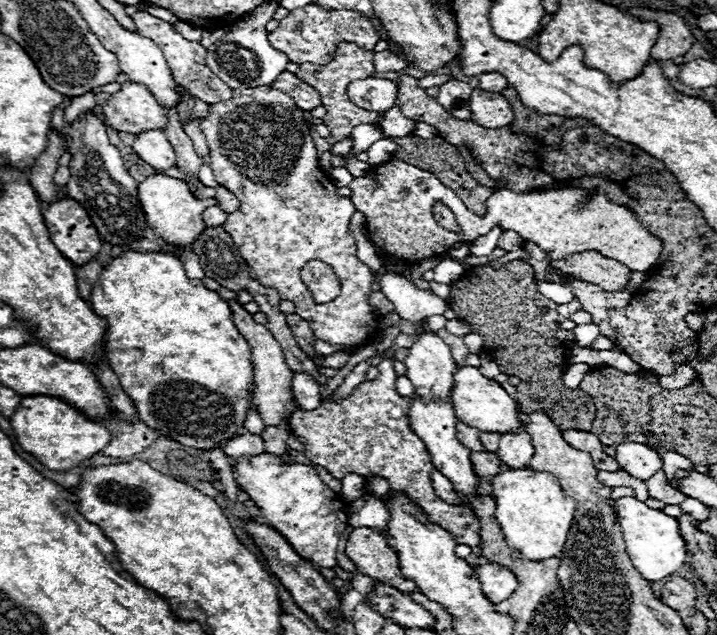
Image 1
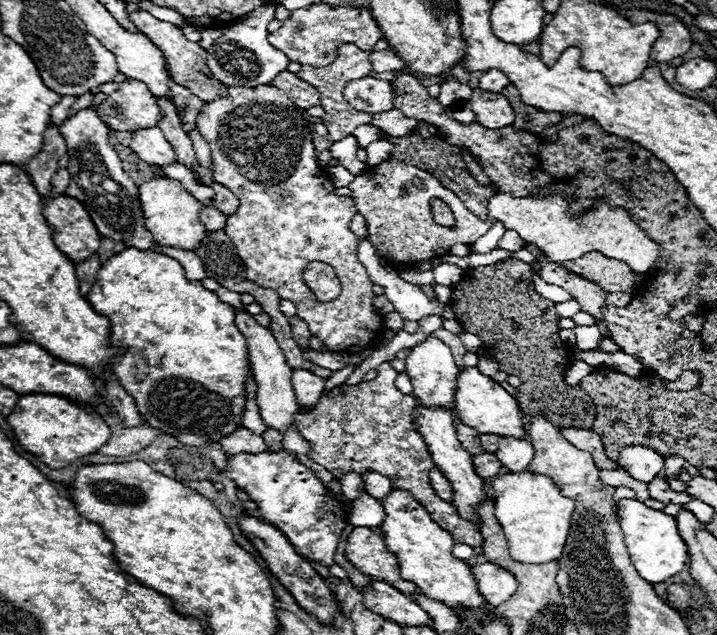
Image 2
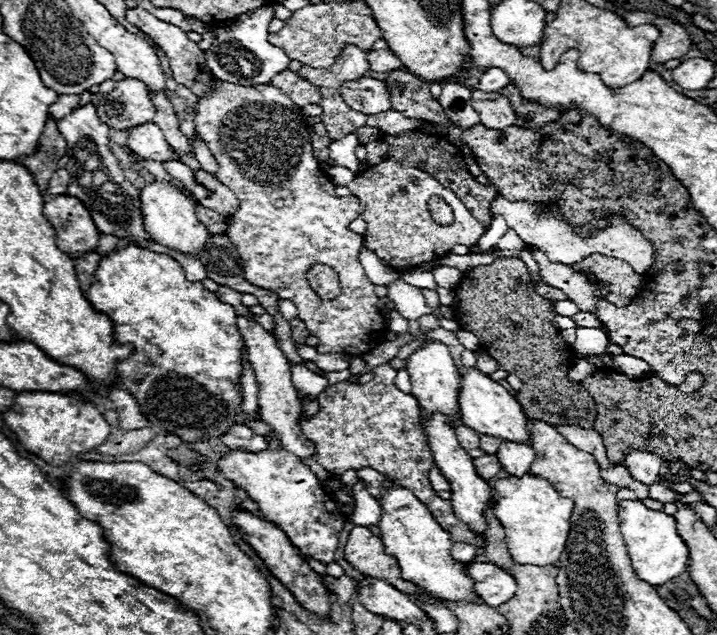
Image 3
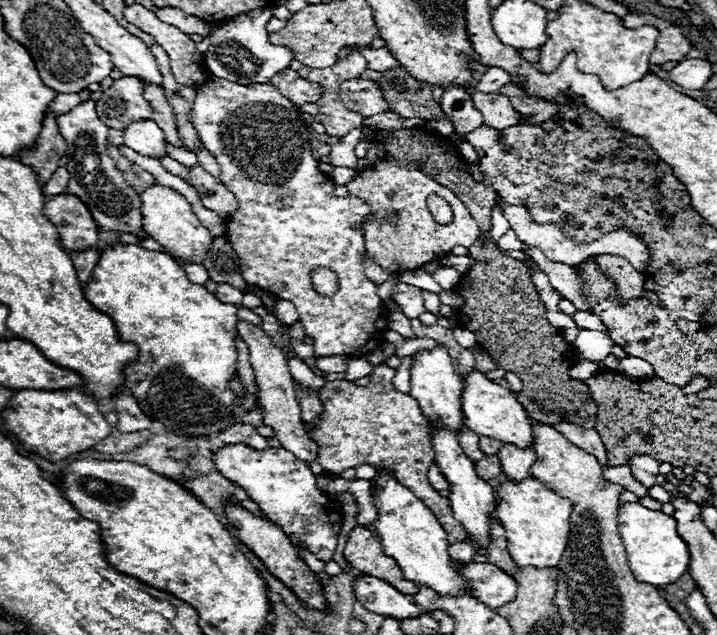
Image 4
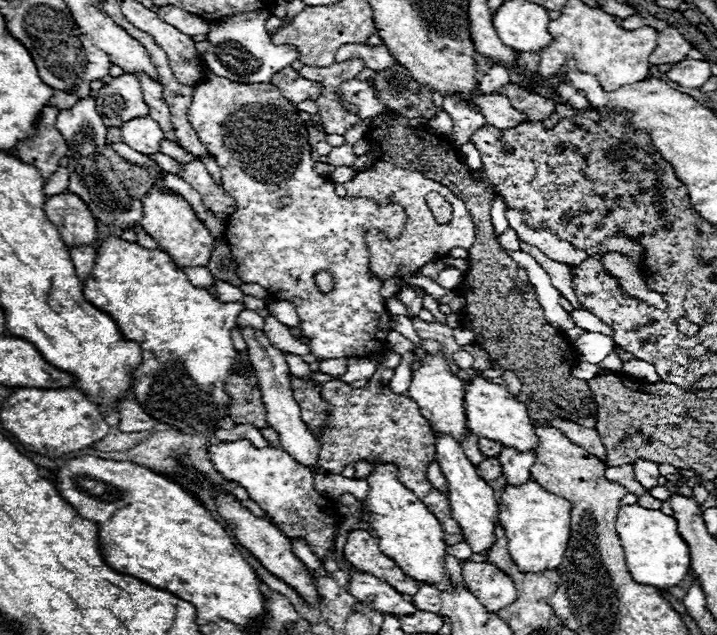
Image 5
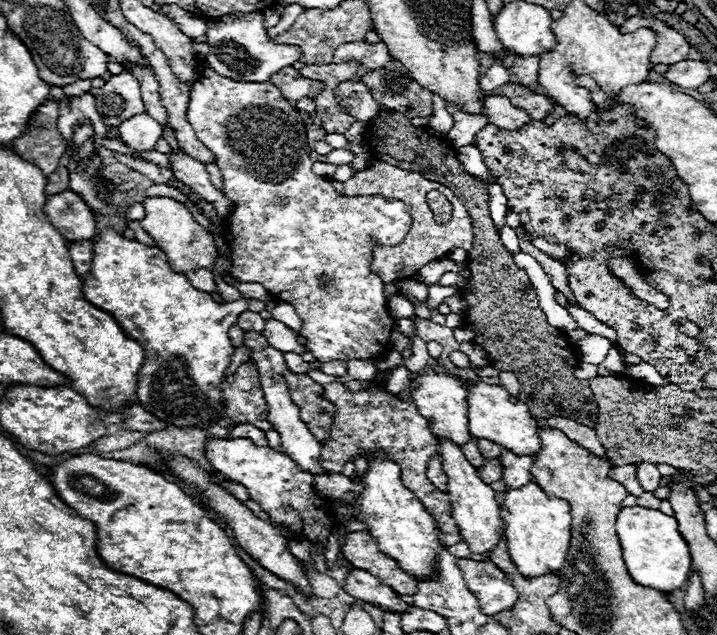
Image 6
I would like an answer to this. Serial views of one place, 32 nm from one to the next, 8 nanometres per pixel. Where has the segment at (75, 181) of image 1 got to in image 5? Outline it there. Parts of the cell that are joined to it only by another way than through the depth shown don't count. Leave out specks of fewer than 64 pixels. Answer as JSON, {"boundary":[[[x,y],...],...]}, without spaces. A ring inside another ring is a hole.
{"boundary":[[[82,98],[78,104],[74,104],[70,110],[62,110],[58,114],[56,126],[60,130],[60,134],[64,136],[64,140],[68,142],[68,172],[70,172],[70,184],[68,184],[68,192],[76,194],[82,198],[82,202],[86,202],[86,206],[90,208],[92,216],[110,226],[110,228],[120,228],[120,230],[134,230],[136,226],[140,226],[142,220],[142,202],[132,198],[128,194],[128,190],[124,188],[124,184],[120,182],[118,174],[112,170],[112,164],[108,162],[106,156],[102,156],[100,152],[106,148],[106,134],[108,128],[104,126],[102,118],[96,112],[94,106],[94,98]],[[78,134],[84,134],[78,140],[76,146],[76,138]]]}

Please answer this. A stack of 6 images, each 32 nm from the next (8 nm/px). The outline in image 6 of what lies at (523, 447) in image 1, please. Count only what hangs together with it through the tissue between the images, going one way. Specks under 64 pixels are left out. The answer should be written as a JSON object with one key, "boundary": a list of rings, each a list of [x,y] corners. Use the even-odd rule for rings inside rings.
{"boundary":[[[502,450],[500,462],[504,466],[504,482],[506,488],[520,488],[532,480],[530,466],[534,464],[534,456],[516,456],[512,450]]]}

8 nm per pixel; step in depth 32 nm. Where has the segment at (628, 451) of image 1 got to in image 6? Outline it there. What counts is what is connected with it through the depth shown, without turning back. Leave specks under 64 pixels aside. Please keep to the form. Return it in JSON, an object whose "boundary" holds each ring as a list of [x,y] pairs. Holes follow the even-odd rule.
{"boundary":[[[638,462],[636,464],[636,476],[638,476],[638,482],[642,484],[642,488],[646,492],[652,492],[660,486],[660,472],[656,468],[656,464],[652,462]]]}

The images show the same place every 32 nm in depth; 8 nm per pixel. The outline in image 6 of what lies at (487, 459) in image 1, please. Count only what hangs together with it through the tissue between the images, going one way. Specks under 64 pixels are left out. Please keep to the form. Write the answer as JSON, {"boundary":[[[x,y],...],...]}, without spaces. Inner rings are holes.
{"boundary":[[[498,458],[486,460],[484,466],[478,468],[478,476],[480,476],[482,480],[486,480],[486,484],[500,480],[500,478],[502,478],[502,464],[500,464],[500,460],[498,460]]]}

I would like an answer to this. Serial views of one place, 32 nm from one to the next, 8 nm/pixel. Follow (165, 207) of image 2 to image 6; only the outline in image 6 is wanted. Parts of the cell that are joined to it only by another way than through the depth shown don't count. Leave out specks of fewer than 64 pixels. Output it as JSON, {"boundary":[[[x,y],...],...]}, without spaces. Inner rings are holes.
{"boundary":[[[152,196],[152,198],[144,198],[142,204],[144,204],[144,220],[140,224],[154,238],[158,248],[166,252],[176,272],[188,272],[192,268],[210,268],[216,256],[214,238],[206,228],[202,228],[194,220],[192,212],[184,202],[178,202],[168,196]]]}

